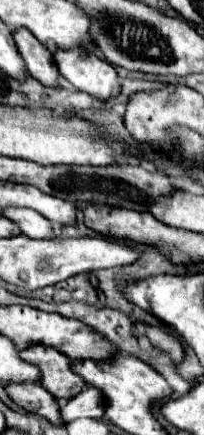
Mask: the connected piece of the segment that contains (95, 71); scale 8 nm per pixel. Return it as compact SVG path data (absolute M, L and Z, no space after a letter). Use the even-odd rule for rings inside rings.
M86 49L56 51L54 61L60 73L78 89L100 101L120 95L120 79L108 61L98 59Z

